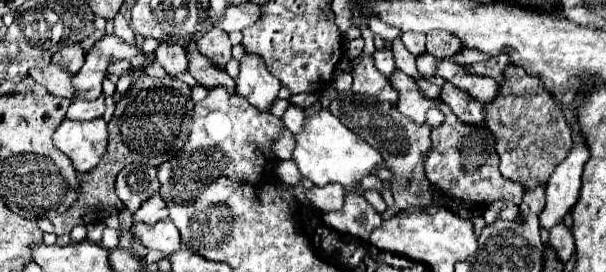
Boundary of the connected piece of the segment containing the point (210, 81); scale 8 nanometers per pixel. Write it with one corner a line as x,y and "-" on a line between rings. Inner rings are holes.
190,43
186,47
186,51
188,51
188,59
190,59
190,69
188,71
198,81
198,85
202,85
206,89
210,89
210,87
226,87
226,91
236,93
232,77
226,71
216,69
204,55
200,55
194,43

